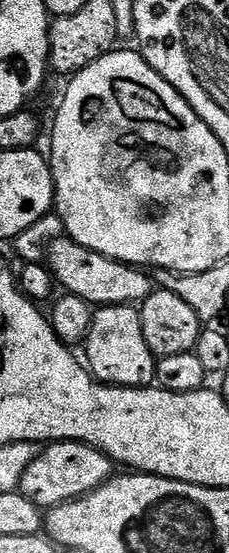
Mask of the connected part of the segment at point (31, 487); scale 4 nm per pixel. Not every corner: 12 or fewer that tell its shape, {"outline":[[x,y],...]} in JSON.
{"outline":[[86,442],[39,449],[20,487],[41,508],[63,506],[115,473]]}

